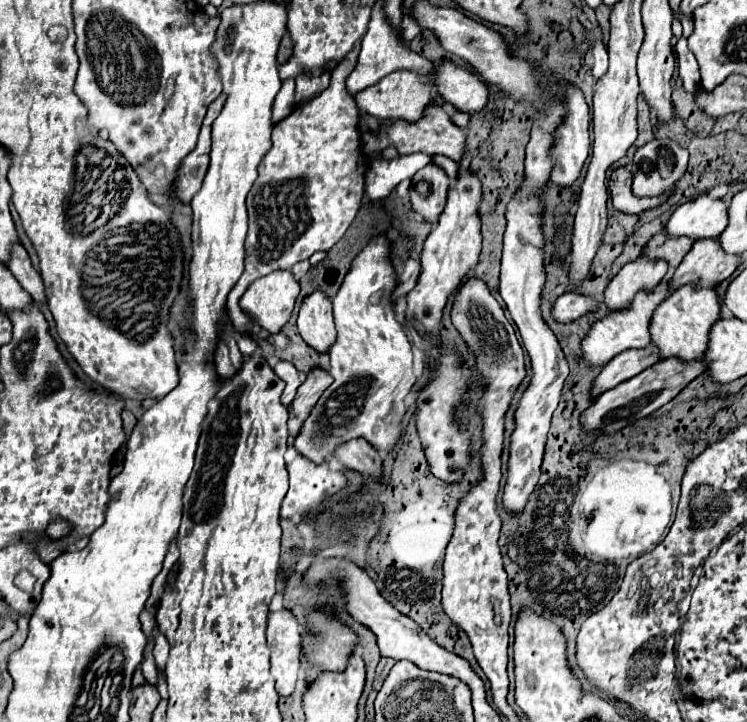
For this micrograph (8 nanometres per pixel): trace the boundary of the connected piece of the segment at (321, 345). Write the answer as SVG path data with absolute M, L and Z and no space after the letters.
M319 290L309 294L301 304L297 326L311 348L317 352L327 352L337 336L331 300Z

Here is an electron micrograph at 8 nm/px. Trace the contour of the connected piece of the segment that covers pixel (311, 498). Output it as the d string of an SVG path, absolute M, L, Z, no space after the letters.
M297 456L287 464L289 472L289 492L283 498L280 508L281 518L299 518L319 506L327 496L339 492L345 486L343 472L335 472L327 462L313 466L305 458Z

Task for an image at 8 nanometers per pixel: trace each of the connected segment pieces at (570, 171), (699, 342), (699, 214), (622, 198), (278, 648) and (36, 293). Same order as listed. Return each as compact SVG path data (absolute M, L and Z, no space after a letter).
M573 84L565 90L565 102L569 102L569 122L561 126L561 142L553 150L553 158L557 158L553 182L561 188L571 188L589 156L589 108L581 90Z
M687 284L677 288L653 314L651 336L653 346L661 350L661 358L685 358L695 360L701 358L709 344L709 332L713 324L719 320L721 302L715 288L697 288L695 284Z
M701 194L681 204L669 218L665 230L671 236L689 236L695 240L719 236L727 228L727 202Z
M617 168L611 174L609 190L611 190L613 206L617 210L621 210L621 212L631 212L631 214L643 214L643 212L647 212L651 208L657 208L673 194L673 190L669 190L669 192L663 192L663 194L659 194L655 198L635 196L633 190L631 190L631 172L627 168Z
M279 610L269 614L267 622L267 644L271 648L271 676L275 678L275 688L279 696L291 696L299 680L299 624L289 610Z
M21 244L13 246L13 258L11 258L9 268L11 268L13 276L19 280L19 284L23 286L23 290L27 290L35 302L45 302L43 280L41 280L39 272L31 266L29 254L25 252L25 248Z

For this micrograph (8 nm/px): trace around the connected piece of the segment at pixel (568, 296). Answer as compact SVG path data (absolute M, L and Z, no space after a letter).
M573 290L573 292L565 292L561 298L557 298L557 302L553 306L553 316L555 316L555 320L567 324L589 312L597 312L597 310L599 310L599 302L595 298Z

